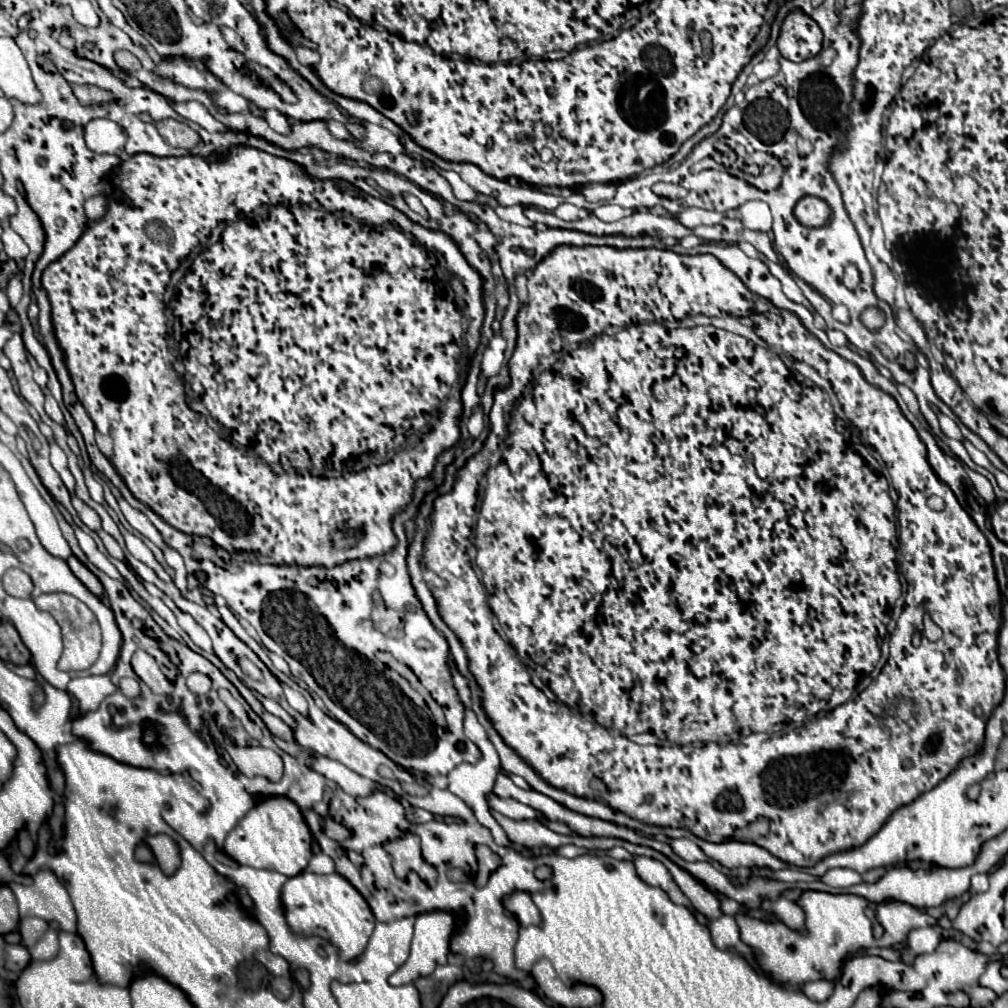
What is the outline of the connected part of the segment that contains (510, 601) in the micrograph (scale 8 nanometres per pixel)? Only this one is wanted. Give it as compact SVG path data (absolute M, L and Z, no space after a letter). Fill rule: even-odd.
M563 245L563 247L557 247L557 249L555 249L555 251L553 251L553 253L551 253L551 255L549 255L549 257L545 257L545 259L543 259L543 261L541 261L541 263L539 263L539 265L537 265L537 267L535 267L535 269L533 269L533 271L531 271L531 275L529 275L529 281L527 281L527 287L529 287L529 299L527 299L527 301L525 301L525 303L523 303L523 305L521 305L521 309L519 309L519 315L517 315L517 329L519 329L519 337L517 337L517 349L515 349L515 353L513 353L513 357L511 357L511 361L509 361L509 373L511 373L511 387L509 387L509 389L505 389L505 391L497 391L497 393L495 393L495 403L493 403L493 409L491 409L491 415L489 415L489 419L491 419L491 435L493 435L493 439L497 439L497 435L501 435L501 415L509 415L509 411L511 411L511 409L513 409L513 407L515 407L515 405L517 405L517 401L518 401L518 399L519 399L519 401L521 401L521 403L519 403L519 405L517 405L517 407L515 407L515 409L513 409L513 411L511 411L511 419L509 419L509 435L507 435L507 437L505 437L505 441L503 441L503 447L505 447L505 453L503 453L503 457L501 457L501 463L499 463L499 465L497 465L497 467L491 467L491 465L489 465L489 455L483 455L483 453L479 453L479 455L475 455L475 457L473 457L473 459L471 459L471 461L469 461L469 463L467 463L467 465L465 465L465 467L463 467L463 469L461 469L461 471L459 471L459 479L457 479L457 483L455 483L455 487L453 487L453 491L451 491L451 493L449 493L449 495L443 495L443 497L439 497L439 499L437 499L437 501L435 501L435 511L433 511L433 515L431 515L431 533L429 533L429 535L427 535L427 539L425 539L425 555L423 555L423 565L425 565L425 567L427 567L427 569L433 569L433 571L435 571L435 573L437 573L437 575L439 575L439 577L443 577L443 579L445 579L445 581L447 581L447 587L445 587L445 589L433 589L433 595L435 595L435 599L437 599L437 605L439 605L439 607L441 607L441 617L443 617L443 619L445 619L445 623L449 623L449 627L453 627L453 631L457 631L457 637L459 637L459 639L461 639L461 643L465 643L465 651L467 651L467 655L469 655L469 671L471 671L471 673L473 673L473 675L475 675L475 679L477 679L477 683L479 683L479 687L481 687L481 691L483 691L483 707L485 707L485 711L489 711L489 719L493 719L493 725L495 725L495 727L497 727L497 731L499 731L499 735L501 735L501 737L503 737L503 739L505 739L505 743L509 743L509 747L513 747L513 749L515 749L515 751L517 751L517 753L519 753L519 755L521 755L521 757L523 757L523 759L525 759L525 761L527 761L527 763L529 763L529 765L531 765L531 767L533 767L533 769L535 769L535 771L537 771L537 773L539 773L539 775L541 775L541 777L543 777L543 779L545 779L545 781L547 781L547 783L551 783L551 785L553 785L553 787L557 787L557 789L565 789L565 791L569 791L569 793L573 793L573 795L575 795L575 793L577 793L577 795L581 795L581 797L593 797L593 789L591 789L591 787L589 787L589 781L591 781L591 779L593 779L593 777L599 777L599 779L603 779L603 781L605 781L605 785L607 785L607 791L605 791L605 795L601 795L601 799L603 799L603 801L605 801L605 803L609 803L609 805L611 805L611 807L613 807L613 809L617 809L617 811L621 811L621 813L625 813L625 815L633 815L633 819L641 819L641 821L643 821L643 823L649 823L649 825L659 825L659 827L681 827L681 829L689 829L689 831L693 831L693 833L695 833L695 835L701 835L701 839L713 839L713 841L715 841L715 843L719 843L719 841L725 841L725 839L735 839L735 837L739 837L739 835L741 835L741 839L745 839L745 841L751 841L751 839L755 839L755 843L757 843L757 845L763 845L763 847L765 847L765 849L769 849L769 851L771 851L771 853L773 853L773 855L775 855L775 857L779 857L779 859L783 859L783 861L785 861L785 863L789 863L789 865L797 865L797 867L813 867L813 865L815 865L815 863L819 863L819 861L821 861L821 859L823 859L823 857L829 857L829 855L833 855L833 853L841 853L841 851L849 851L849 849L853 849L853 847L861 847L861 843L865 843L865 839L869 839L869 835L873 835L873 831L877 831L877 827L881 827L881 823L885 823L885 819L887 819L887 817L889 817L889 815L891 815L891 813L893 813L893 811L897 811L897 809L899 809L899 807L903 807L903 805L909 805L909 803L911 803L911 801L913 801L913 799L917 799L917 797L919 797L919 795L923 795L923 793L925 793L925 791L931 791L931 789L933 789L933 787L935 787L935 785L937 785L937 783L939 783L939 781L941 781L941 779L945 779L945 777L947 777L947 775L949 775L949 773L951 773L951 771L955 771L955 769L957 769L957 767L959 767L959 763L961 763L961 761L963 761L963 759L965 759L965 757L971 757L971 755L977 755L977 753L979 753L979 749L981 749L981 747L983 747L983 743L985 743L985 725L987 725L987 719L989 719L989 717L991 717L991 713L993 713L993 709L995 709L995 707L997 707L997 705L1001 705L1001 701L1003 701L1003 695L1005 695L1005 673L1003 673L1003 667L1001 667L1001 665L999 665L999 661L997 661L997 635L999 635L999 629L1001 629L1001 623L1003 623L1003 615L1001 615L1001 607L1003 607L1003 597L1001 597L1001 591L999 591L999 583L997 583L997 577L995 577L995 567L993 567L993 555L991 555L991 547L989 547L989 543L987 543L987 539L985 539L985 535L983 535L983 533L981 533L981 531L979 531L979 527L977 527L977 525L975 525L975 521L973 521L973 519L971 519L971 517L969 517L969 515L967 515L967 513L965 513L965 509L963 509L963 507L961 507L961 505L959 505L959 501L957 501L957 499L955 499L955 495L953 495L953 491L951 491L951 489L949 489L949 485L945 485L945 483L943 483L943 481L941 481L941 479L939 479L939 477L937 477L937 475L935 475L935 473L933 473L933 469L931 469L931 465L929 465L929 461L927 461L927 449L925 449L925 445L923 445L923 441L921 441L921 439L919 439L919 435L917 435L917 431L915 431L915 427L913 427L913 425L911 425L911 423L909 423L909 421L907 421L907 419L905 419L905 415L903 415L903 413L901 413L901 409L899 409L899 405L897 405L897 401L895 401L895 399L893 399L893 397L891 397L891 395L887 395L887 393L885 393L885 391L881 391L881 389L877 389L877 387L873 387L873 385L869 385L869 383L867 383L867 381L865 381L865 377L863 377L863 373L861 373L861 371L859 371L859 369L857 369L857 365L853 365L853 363L849 363L849 361L845 361L845 359L843 359L843 357L839 357L839 355L837 355L837 353L833 353L833 351L831 351L831 349L827 349L827 347L825 347L825 345L823 345L823 343L821 343L821 341L819 341L819 339L817 339L817 337L815 337L815 335L813 335L813 333L809 333L809 331L807 331L807 329L805 329L805 327L803 327L803 323L801 323L801 321L799 321L799 317L797 317L797 315L793 315L793 313L791 313L791 311L785 311L785 309L777 309L777 307L775 307L775 305L771 305L771 303L769 303L769 301L763 301L763 303L765 303L765 305L767 305L767 307L769 307L769 315L767 315L767 313L765 313L765 314L753 314L753 313L752 313L752 311L751 311L751 307L753 307L753 303L755 303L755 301L761 301L761 299L759 299L759 297L757 297L757 295L755 295L755 293L751 293L751 291L749 291L749 289L747 289L747 287L745 287L745 285L743 285L743 283L741 283L741 281L739 281L739 279L737 279L737 277L735 277L735 275L733 275L733 273L731 273L731 271L729 271L729 269L727 269L727 267L723 267L723 265L721 265L721 261L719 261L719 259L717 259L717 257L713 257L713 255L693 255L693 257L691 257L691 255L677 255L677 253L673 253L673 251L661 251L661 249L623 249L623 251L617 251L617 249L611 249L611 247L569 247L569 245ZM697 313L703 313L703 315L709 315L709 317L721 317L721 316L724 316L724 315L736 315L736 316L738 316L738 317L739 317L739 319L740 319L740 322L741 322L741 323L742 323L742 324L744 324L744 325L747 325L747 326L750 326L750 327L753 327L753 328L754 328L754 330L755 330L755 332L756 332L756 334L757 334L757 335L758 335L758 336L759 336L759 337L760 337L760 338L761 338L761 339L763 339L763 340L764 340L764 341L765 341L765 342L766 342L766 344L767 344L767 346L768 346L768 347L769 347L769 348L771 348L771 349L763 349L763 347L757 347L757 345L753 345L753 343L751 343L751 341L747 341L747 339L743 339L743 337L739 337L739 335L733 335L733 333L727 333L727 331L721 331L721 329L715 329L715 327L711 327L711 325L709 325L709 327L679 327L679 321L681 321L681 319L685 319L685 317L689 317L689 315L697 315ZM549 355L555 355L555 357L557 357L557 363L555 363L555 365L553 365L553 369L549 369L549 371L543 371L543 373L541 373L541 375L539 375L539 379L537 379L537 381L535 381L535 385L533 385L533 399L531 399L531 403L527 403L527 401L525 401L525 399L521 399L521 391L523 391L523 389L525 389L525 387L527 387L527 385L529 385L529 381L531 381L531 379L533 379L533 377L535 377L535 369L537 369L537 367L539 367L539 357L549 357ZM779 355L785 355L785 357L789 357L789 359L793 359L793 361L803 361L803 363L807 363L807 365L811 365L811 367L813 367L813 369L815 369L815 371L817 371L817 373L819 373L819 375L821 375L821 377L825 377L825 379L827 379L827 381L831 381L831 385L833 385L833 391L835 391L835 395L837 395L837 399L839 399L839 403L841 403L841 405L843 405L843 411L845 411L845 417L847 417L847 419L845 419L845 421L843 421L843 419L839 419L839 417L837 417L837 415L835 415L835 413L833 413L833 409L831 409L831 403L829 403L829 395L827 395L827 391L825 391L825 389L819 389L819 387L815 387L815 385L813 385L813 383L811 383L811 381L809 381L809 379L805 379L805 377L803 377L803 375L801 375L801 373L797 373L797 371L791 371L791 369L789 369L789 367L785 367L785 363L783 363L783 361L781 361L781 357L779 357ZM861 433L863 433L863 441L865 441L865 443L867 443L867 445L871 445L871 447L873 447L873 449L875 449L875 451L877 451L877 453L879 453L879 455L881 455L881 457L883 457L883 461L885 461L885 465L887 465L887 467L889 467L889 475L891 475L891 481L893 481L893 483L897 483L897 493L899 493L899 501L897 501L897 503L896 503L896 508L897 508L897 509L899 509L899 551L901 551L901 553L903 553L903 561L901 561L901 573L903 573L903 575L902 575L902 574L900 574L900 581L901 581L901 583L902 583L902 595L901 595L901 583L899 583L899 577L897 577L897 561L895 561L895 559L897 559L897 551L895 551L895 549L897 549L897 533L895 533L895 517L893 517L893 501L891 501L891 497L889 497L889 491L887 491L887 489L889 489L889 485L887 485L887 479L885 479L885 477L883 477L883 475L881 475L881 473L879 473L879 467L877 467L877 463L875 463L875 459L873 459L873 455L871 455L871 451L869 451L869 449L867 449L867 447L865 447L865 443L861 443L861 439L859 439L859 435L861 435ZM485 471L487 471L487 474L486 474L486 477L487 477L487 481L488 481L488 487L487 487L487 491L486 491L486 493L485 493L485 495L484 495L484 496L483 496L483 498L482 498L482 502L481 502L481 505L480 505L480 508L479 508L479 512L478 512L478 519L477 519L477 523L476 523L476 527L475 527L475 534L474 534L474 544L475 544L475 546L476 546L476 548L477 548L477 549L478 549L478 550L477 550L477 556L476 556L476 558L475 558L475 564L476 564L476 566L477 566L477 567L478 567L478 568L479 568L479 569L480 569L480 571L483 571L483 577L485 577L485 581L491 581L491 579L493 579L493 585L495 585L495 595L491 595L491 597L489 597L489 603L487 603L487 599L485 599L485 591L481 591L481 581L479 581L479 577L477 577L477 573L475 573L475 569L473 569L473 565L471 565L471 559L469 559L469 555L467 555L467 549L469 549L469 545L471 545L471 539L473 539L473 523L475 523L475 511L477 511L477 501L479 501L479 495L477 495L477 491L479 491L479 483L481 483L481 479L485 479ZM931 493L933 493L933 495L939 495L939 497L941 497L941 499L943 499L943 501L945 501L945 507L943 507L943 509L941 509L941 511L933 511L933 509L929 509L929 507L927 507L927 503L925 503L925 499L927 499L927 497L929 497L929 495L931 495ZM563 601L565 601L565 605L567 605L567 607L565 607L565 611L559 611L559 603L563 603ZM927 609L929 609L929 613L931 613L931 615L933 615L933 617L935 617L935 621L937 621L937 617L939 617L939 615L941 615L941 617L939 617L939 625L943 625L943 631L945 631L945 633L943 633L943 643L933 643L933 651L935 651L935 657L929 657L929 659L927 659L927 657L921 657L921 655L927 655L927 653L925 653L925 651L927 651L927 647L925 647L925 645L927 645L927 641L925 641L925 637L919 637L919 625L921 625L921 617L923 617L923 613L925 613L925 611L927 611ZM493 613L495 613L495 615L497 615L497 617L499 617L499 623L501 623L501 627L503 627L503 629L505 629L505 633L507 633L507 637L509 637L509 639L511 639L511 643L513 643L513 647L515 647L515 649L517 649L517 651L513 651L513 647L511 647L511 645L509 645L509 643L507 643L507 641L503 641L503 639L501 639L501 635L499 635L499 633L497 633L497 631L495 631L495 627L493 627ZM888 644L889 644L889 647L891 647L891 655L889 655L889 659L887 659L887 661L879 661L879 657L881 657L881 655L877 655L877 653L881 653L881 649L882 649L882 650L883 650L883 653L885 653L885 654L886 654L886 653L887 653L887 650L888 650ZM525 665L527 665L527 667L531 667L531 669L535 669L535 673L537 673L537 675L539 675L539 676L540 676L540 678L541 678L541 679L542 679L542 680L543 680L543 681L544 681L544 682L545 682L545 683L547 683L547 684L548 684L548 685L549 685L549 687L550 687L550 689L551 689L551 691L553 691L553 693L563 693L563 703L565 703L565 705L559 705L559 703L555 703L555 701L549 701L549 699L547 699L547 697L545 697L545 693L543 693L543 691L539 691L539 689L537 689L537 687L535 687L535 685L533 685L533 683L531 683L531 675L529 675L529 671L527 671L527 667L525 667ZM872 681L873 681L873 683L877 683L877 685L873 685L873 687L877 687L877 689L865 689L865 688L867 688L867 687L868 687L868 686L869 686L869 685L870 685L870 684L871 684L871 682L872 682ZM567 707L569 707L569 709L579 709L579 711L581 711L581 713L585 713L585 715L589 715L589 717L591 717L591 719L589 719L589 717L583 717L583 715L579 715L579 717L577 717L577 713L573 713L573 711L567 711ZM609 729L617 729L617 731L619 731L619 733L621 733L621 735L619 735L619 737L613 737L613 735L611 735L611 733L609 733ZM635 733L653 733L653 735L657 735L657 737L659 737L659 739L667 739L667 741L671 741L671 743L667 743L667 745L645 745L645 747L643 747L643 745L637 745L637 743L633 743L633 741L629 741L629 739L625 739L625 737L623 737L623 735L635 735ZM767 765L769 765L769 797L767 797L767 781L765 781L765 771L767 771ZM761 819L767 819L767 821L769 821L769 827L767 827L767 831L765 831L765 833L753 833L753 831L751 831L751 827L755 827L755 823L757 823L757 821L761 821Z

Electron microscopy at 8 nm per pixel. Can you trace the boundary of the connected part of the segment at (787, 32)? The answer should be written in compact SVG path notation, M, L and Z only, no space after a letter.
M793 11L781 25L777 47L789 61L805 61L817 57L821 51L821 27L801 11Z

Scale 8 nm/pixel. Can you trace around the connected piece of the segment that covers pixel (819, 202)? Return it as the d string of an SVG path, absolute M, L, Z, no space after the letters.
M803 197L795 207L795 217L805 227L823 227L831 217L831 207L819 197Z

